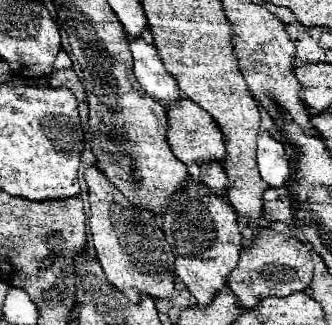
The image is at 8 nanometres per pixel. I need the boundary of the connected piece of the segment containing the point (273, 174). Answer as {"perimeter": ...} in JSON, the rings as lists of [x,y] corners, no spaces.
{"perimeter":[[[268,131],[258,135],[258,169],[262,179],[272,187],[284,187],[290,175],[290,157],[286,155],[286,147],[280,141],[276,141]]]}

